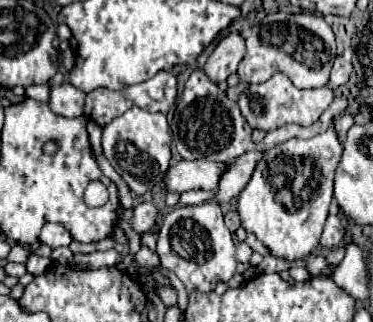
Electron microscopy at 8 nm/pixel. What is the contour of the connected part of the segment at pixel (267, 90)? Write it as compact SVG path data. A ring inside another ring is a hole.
M275 73L269 81L259 83L259 85L249 85L241 97L239 97L239 107L241 113L245 115L247 123L253 129L263 129L263 131L273 131L279 129L287 123L299 123L299 125L311 125L315 123L321 113L331 105L333 93L329 87L319 87L319 89L297 89L289 81L287 75Z

